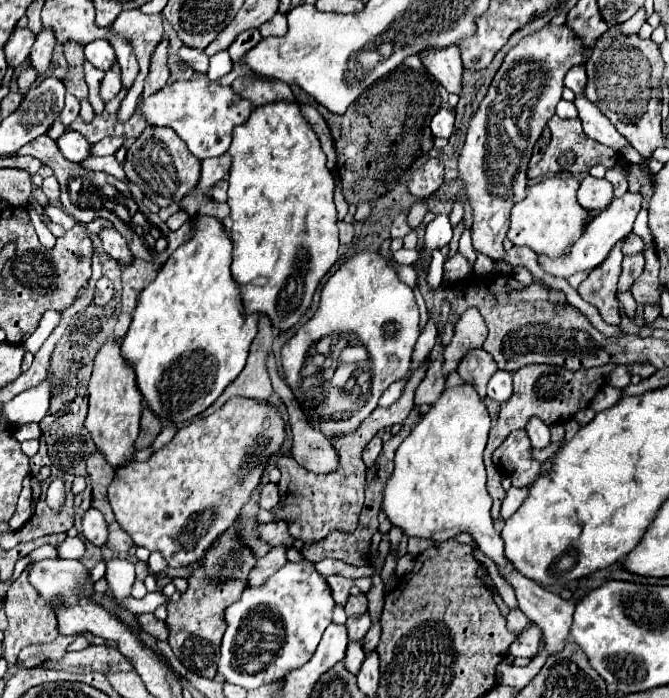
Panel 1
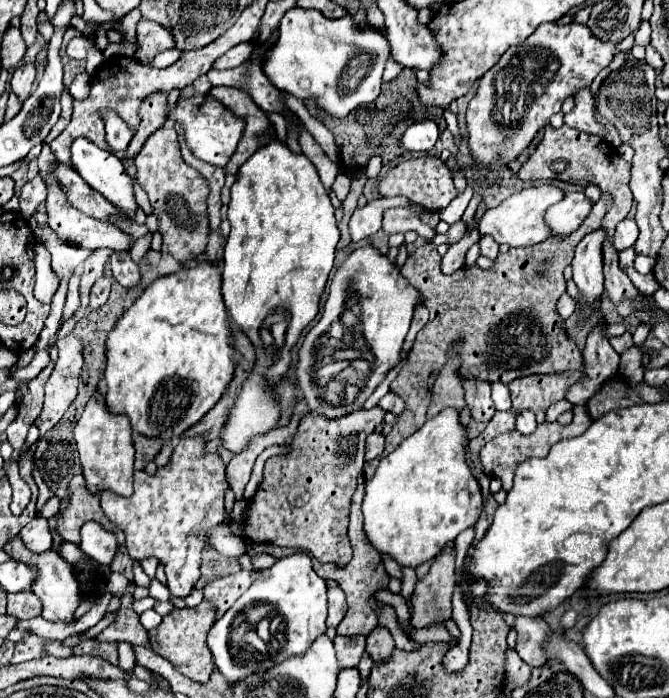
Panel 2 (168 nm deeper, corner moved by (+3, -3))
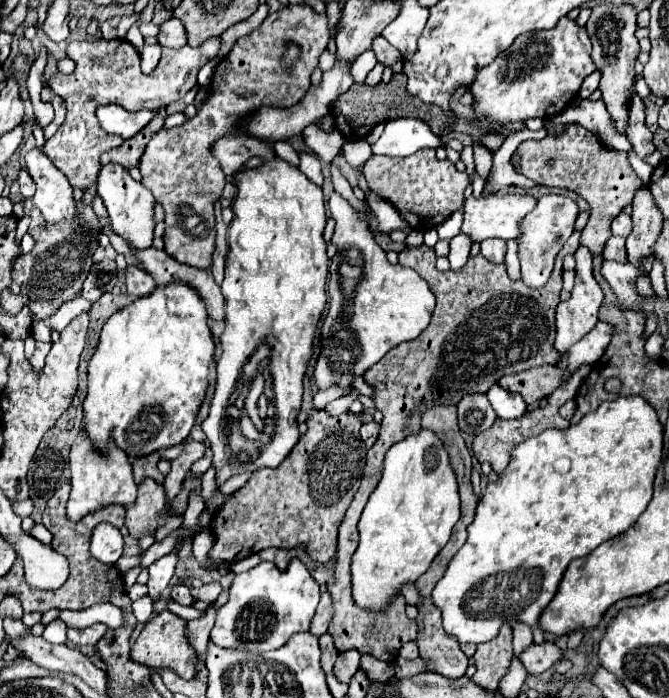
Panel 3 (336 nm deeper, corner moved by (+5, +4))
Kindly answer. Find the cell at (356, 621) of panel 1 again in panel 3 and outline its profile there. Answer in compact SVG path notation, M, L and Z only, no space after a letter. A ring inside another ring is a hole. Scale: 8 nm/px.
M346 650L338 654L338 660L334 664L334 674L338 676L340 682L348 682L356 670L360 668L360 654L358 650Z

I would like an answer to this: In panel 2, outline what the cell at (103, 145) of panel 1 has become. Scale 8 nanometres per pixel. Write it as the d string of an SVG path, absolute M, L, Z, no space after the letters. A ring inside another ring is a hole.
M102 109L100 117L104 119L104 129L106 129L106 139L110 143L110 147L114 149L116 155L122 155L130 143L130 139L134 137L136 129L128 127L122 117L114 111L114 109Z

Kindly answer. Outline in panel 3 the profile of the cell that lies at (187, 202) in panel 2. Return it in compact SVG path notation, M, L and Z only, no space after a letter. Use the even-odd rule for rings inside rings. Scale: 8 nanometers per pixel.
M286 6L268 14L262 26L240 38L218 64L212 76L210 98L202 104L196 116L182 126L158 130L158 134L148 142L138 168L142 172L142 184L164 208L164 250L174 260L196 268L208 268L212 264L216 236L212 206L222 196L224 172L218 160L210 156L210 144L222 134L236 130L240 118L244 114L248 116L250 110L264 104L282 108L296 104L310 88L310 74L328 40L328 18L316 14L310 6ZM286 40L302 46L302 58L290 72L280 66Z

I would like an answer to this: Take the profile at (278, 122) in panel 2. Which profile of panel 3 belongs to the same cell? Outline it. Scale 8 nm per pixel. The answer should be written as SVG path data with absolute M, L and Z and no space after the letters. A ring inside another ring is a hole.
M282 140L276 142L276 144L274 144L274 152L276 152L282 160L298 166L298 152L296 152L288 142L282 142Z

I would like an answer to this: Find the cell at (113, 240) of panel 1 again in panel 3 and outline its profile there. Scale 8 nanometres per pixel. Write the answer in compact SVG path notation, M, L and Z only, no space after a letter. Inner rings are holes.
M126 266L126 270L124 270L124 282L126 282L128 294L134 296L134 298L146 296L146 294L150 294L156 288L154 278L146 270L136 268L136 266Z

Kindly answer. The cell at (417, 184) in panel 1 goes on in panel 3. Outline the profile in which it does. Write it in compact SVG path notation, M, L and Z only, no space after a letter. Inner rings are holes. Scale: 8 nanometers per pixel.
M432 148L418 150L406 158L370 156L370 160L364 164L364 178L380 198L394 204L402 218L420 232L438 226L452 212L456 212L464 202L462 192L470 182L468 174L458 172L450 160L438 160Z

